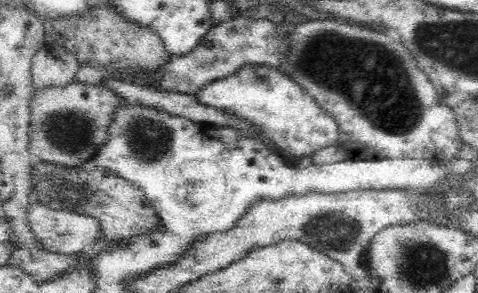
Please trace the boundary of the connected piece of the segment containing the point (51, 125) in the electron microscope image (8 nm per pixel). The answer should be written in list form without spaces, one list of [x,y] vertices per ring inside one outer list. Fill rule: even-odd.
[[[71,83],[67,84],[67,86],[63,86],[62,88],[47,88],[47,90],[43,90],[43,92],[32,92],[35,93],[35,96],[31,96],[31,124],[29,124],[29,153],[35,160],[41,161],[57,161],[57,163],[61,163],[67,167],[79,167],[96,153],[96,150],[99,148],[99,145],[105,140],[106,137],[106,126],[110,121],[111,115],[113,111],[121,104],[127,103],[123,102],[122,98],[118,97],[112,91],[108,91],[105,87],[100,85],[92,85],[87,83]]]

